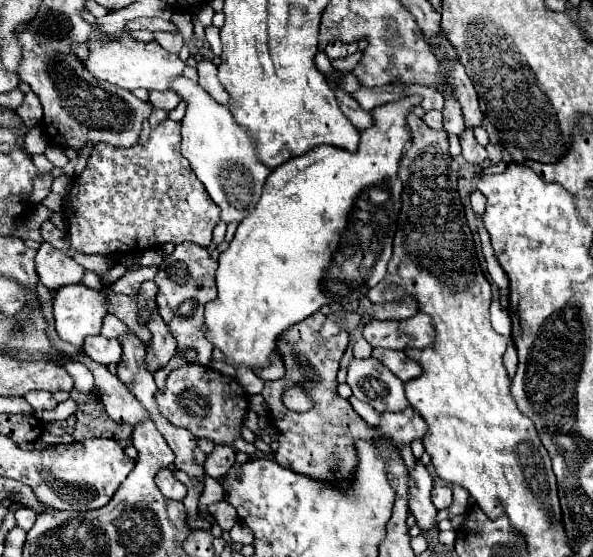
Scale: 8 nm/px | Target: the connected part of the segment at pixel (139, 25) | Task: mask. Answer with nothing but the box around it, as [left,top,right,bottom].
[125,17,179,33]

